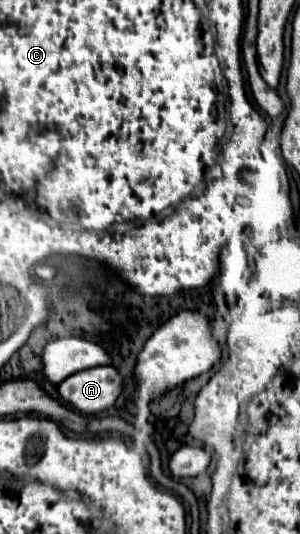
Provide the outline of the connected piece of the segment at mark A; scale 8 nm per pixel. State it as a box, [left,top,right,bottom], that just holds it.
[58,366,124,414]

